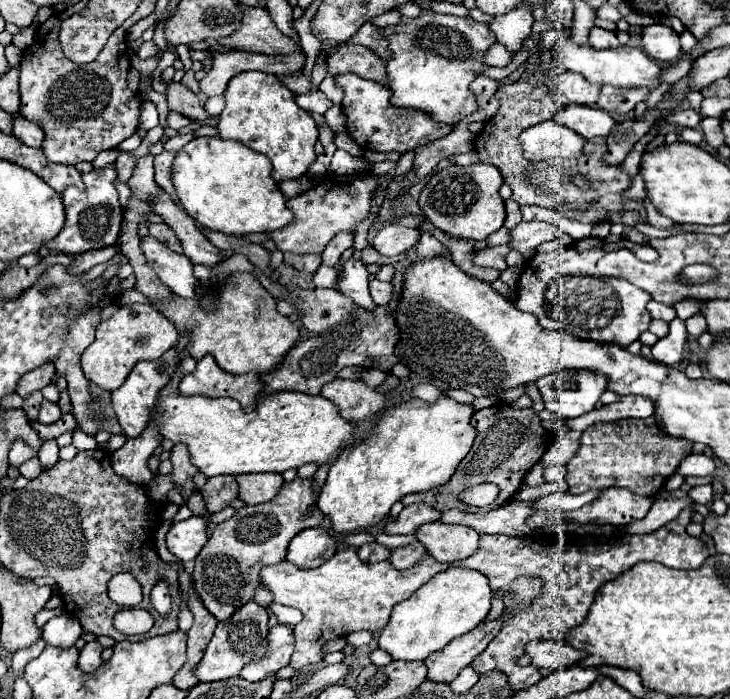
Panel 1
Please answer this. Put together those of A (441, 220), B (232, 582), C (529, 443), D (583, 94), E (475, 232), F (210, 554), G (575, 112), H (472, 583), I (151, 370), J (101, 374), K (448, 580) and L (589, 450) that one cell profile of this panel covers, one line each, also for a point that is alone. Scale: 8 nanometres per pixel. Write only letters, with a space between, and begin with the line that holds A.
A E
B F
C
D
G
H K
I
J
L

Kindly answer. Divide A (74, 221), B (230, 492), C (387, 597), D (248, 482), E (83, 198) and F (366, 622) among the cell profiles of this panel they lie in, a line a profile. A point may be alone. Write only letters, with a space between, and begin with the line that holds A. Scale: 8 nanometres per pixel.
A E
B
C F
D

